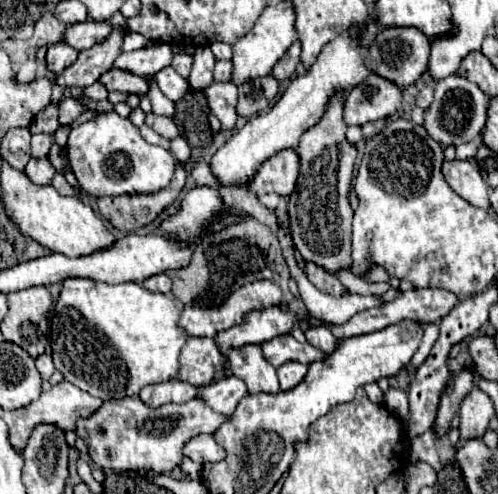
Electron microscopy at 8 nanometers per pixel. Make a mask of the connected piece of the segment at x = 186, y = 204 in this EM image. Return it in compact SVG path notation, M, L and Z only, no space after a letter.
M191 189L181 203L181 211L175 217L163 219L161 231L179 241L189 241L223 209L227 209L227 205L219 199L219 193L215 189Z

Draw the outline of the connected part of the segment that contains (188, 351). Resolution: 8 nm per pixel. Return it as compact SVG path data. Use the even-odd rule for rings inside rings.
M189 337L179 355L179 371L175 379L189 381L195 387L209 385L223 377L225 357L219 353L213 339Z

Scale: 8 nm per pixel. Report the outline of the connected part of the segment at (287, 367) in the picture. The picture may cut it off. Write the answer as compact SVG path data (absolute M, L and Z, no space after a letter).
M289 361L289 363L285 363L277 369L277 375L279 375L279 381L281 381L281 389L289 391L303 381L303 377L307 375L307 365Z

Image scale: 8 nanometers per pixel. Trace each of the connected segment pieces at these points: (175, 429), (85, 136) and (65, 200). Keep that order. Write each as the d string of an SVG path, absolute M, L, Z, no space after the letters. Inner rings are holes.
M137 397L105 401L91 419L77 421L77 435L89 445L89 455L99 467L113 471L153 471L169 473L183 461L183 443L195 435L215 435L227 421L227 415L215 413L201 397L187 403L167 403L161 407L147 407Z
M115 111L97 113L91 121L71 129L67 149L67 157L81 191L93 197L159 191L169 185L177 165L167 149L147 143L139 135L139 129L129 119L119 117Z
M9 163L1 167L1 185L3 185L3 205L7 215L17 223L23 235L35 239L49 251L63 253L67 257L83 257L91 255L103 247L111 247L115 237L103 221L93 213L93 209L81 203L75 197L63 197L55 191L53 185L37 187L33 185L23 171L13 169Z

